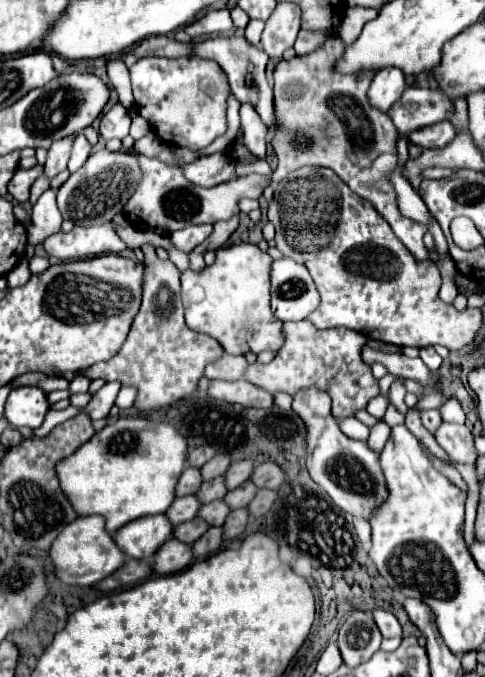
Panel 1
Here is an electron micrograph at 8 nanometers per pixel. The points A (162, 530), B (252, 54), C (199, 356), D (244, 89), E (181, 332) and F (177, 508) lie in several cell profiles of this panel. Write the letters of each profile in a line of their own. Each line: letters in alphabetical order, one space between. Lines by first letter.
A
B D
C E
F

